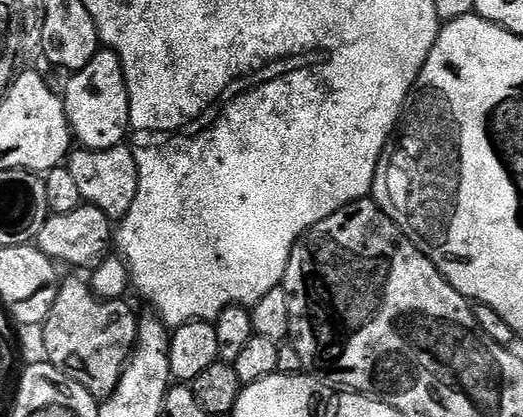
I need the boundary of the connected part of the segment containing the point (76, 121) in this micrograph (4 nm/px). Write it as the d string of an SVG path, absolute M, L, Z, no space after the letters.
M98 49L95 57L83 65L83 69L68 76L69 84L63 90L65 116L74 140L77 139L87 151L120 147L126 142L125 134L130 134L129 94L123 77L123 65L114 51Z

